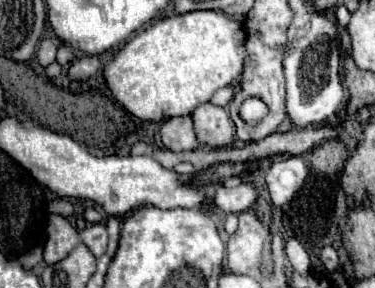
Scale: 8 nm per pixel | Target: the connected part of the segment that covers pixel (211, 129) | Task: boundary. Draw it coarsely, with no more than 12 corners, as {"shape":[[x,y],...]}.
{"shape":[[205,102],[193,112],[203,144],[233,144],[223,106]]}

